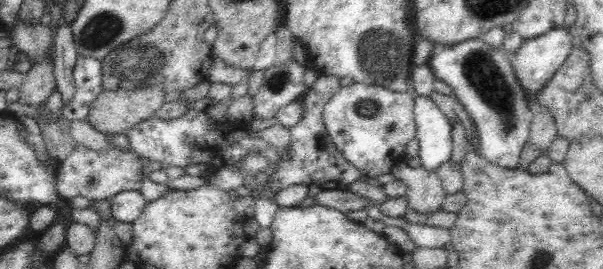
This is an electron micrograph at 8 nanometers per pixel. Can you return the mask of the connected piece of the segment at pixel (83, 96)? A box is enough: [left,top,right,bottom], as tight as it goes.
[62,55,102,120]

